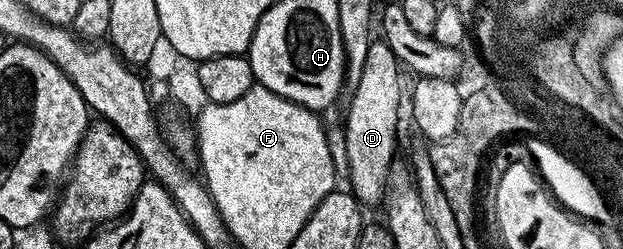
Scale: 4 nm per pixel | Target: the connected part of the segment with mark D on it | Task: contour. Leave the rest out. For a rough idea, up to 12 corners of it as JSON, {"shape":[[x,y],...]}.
{"shape":[[372,41],[345,116],[349,184],[386,199],[403,90],[397,59]]}

